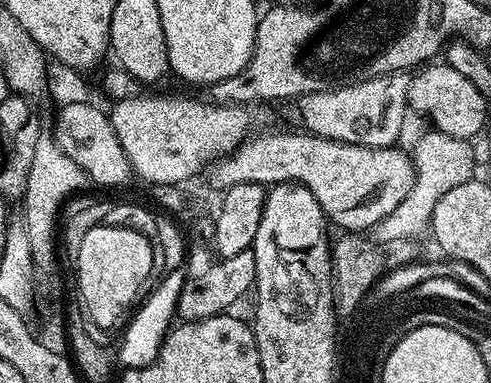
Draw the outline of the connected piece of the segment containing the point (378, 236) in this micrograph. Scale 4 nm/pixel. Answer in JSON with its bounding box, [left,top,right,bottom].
[371,131,475,247]

